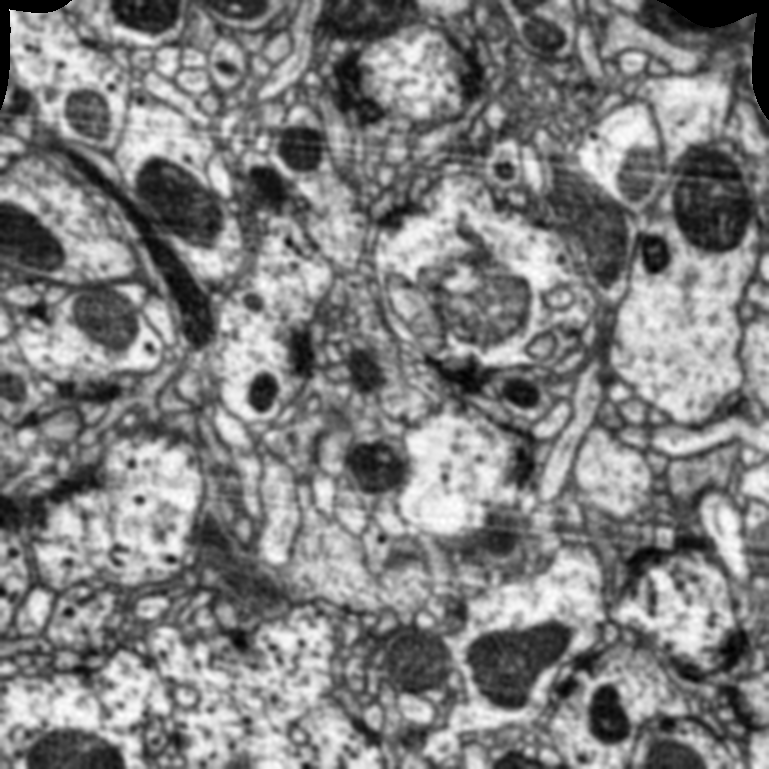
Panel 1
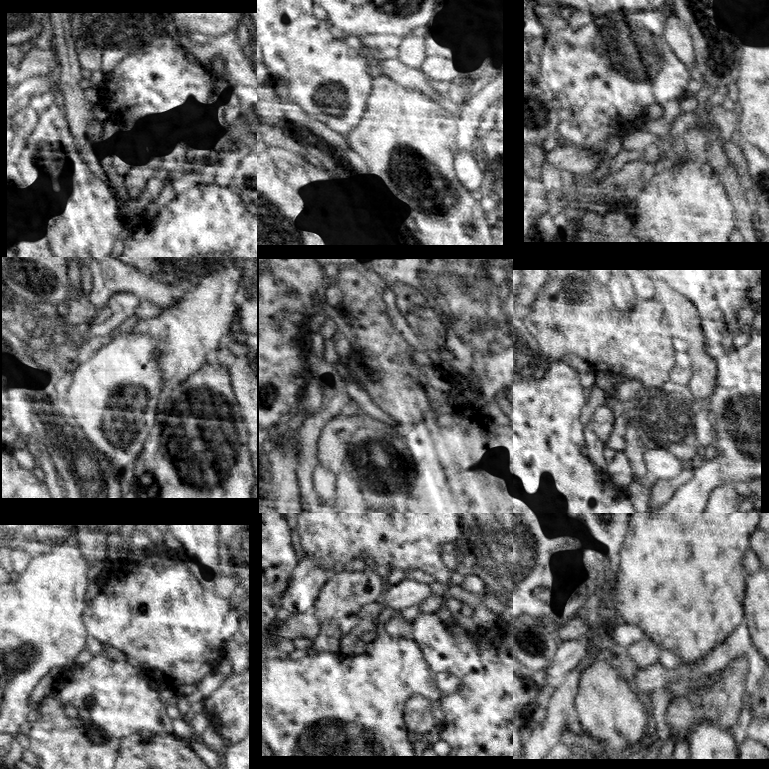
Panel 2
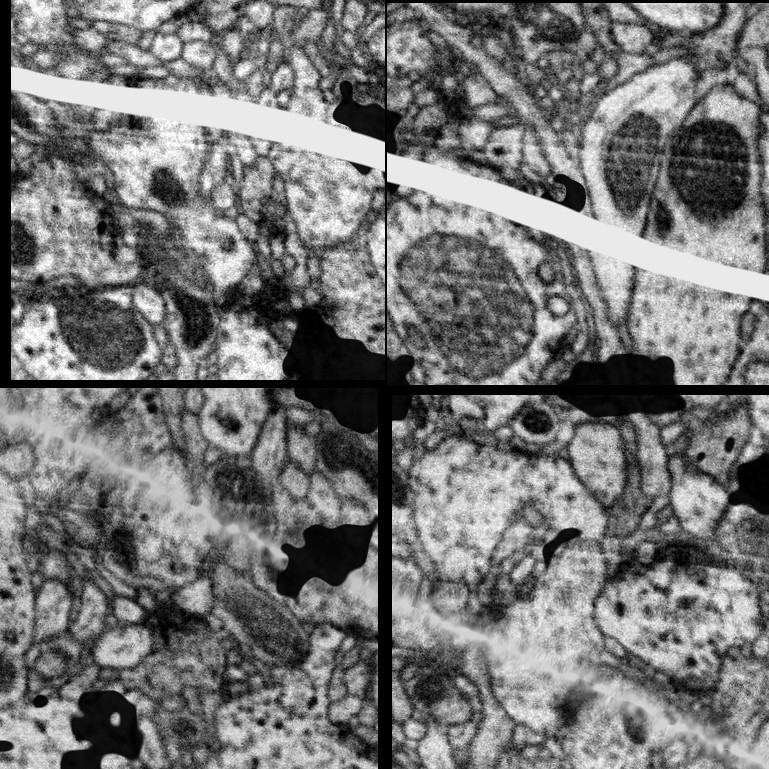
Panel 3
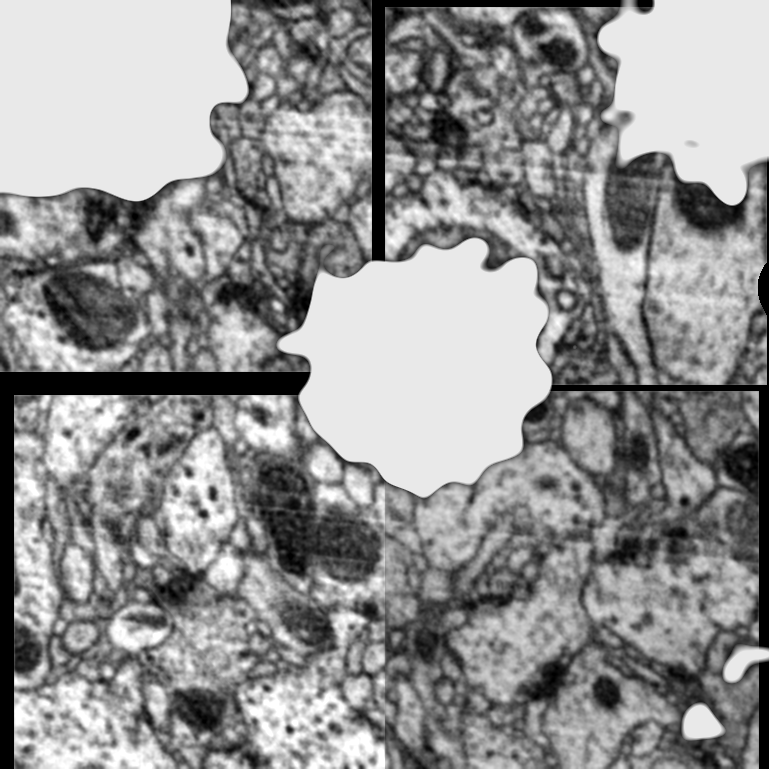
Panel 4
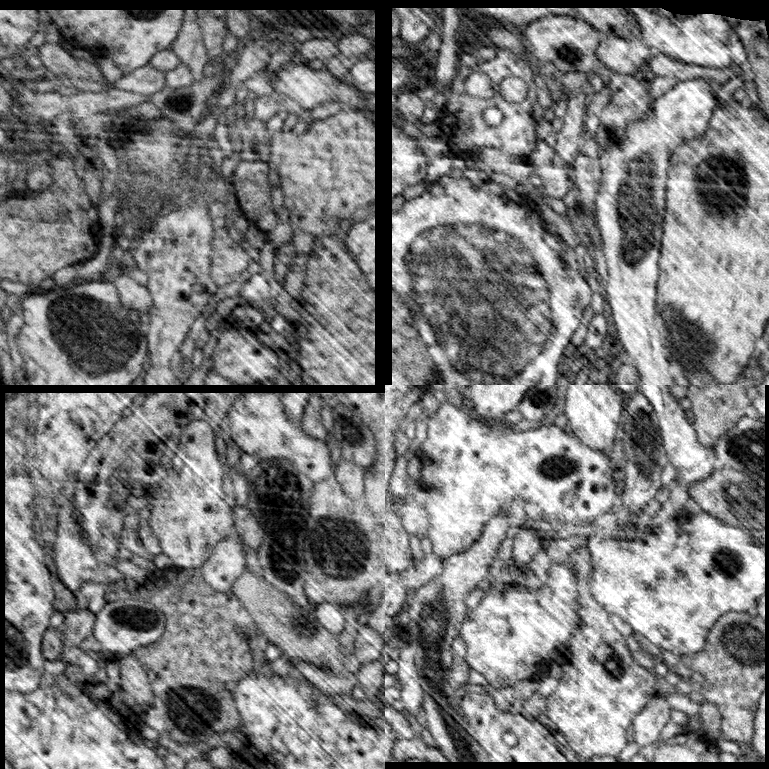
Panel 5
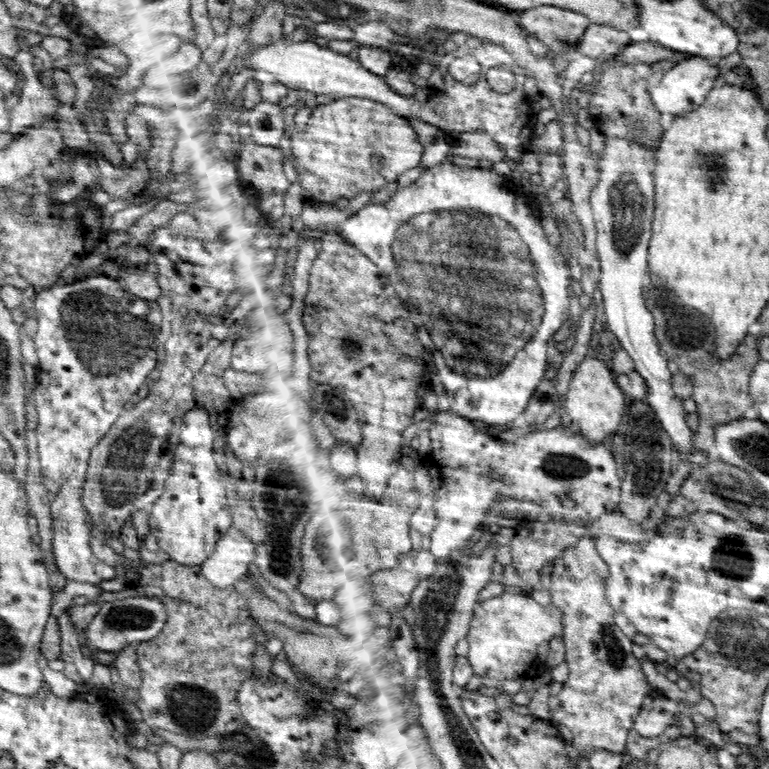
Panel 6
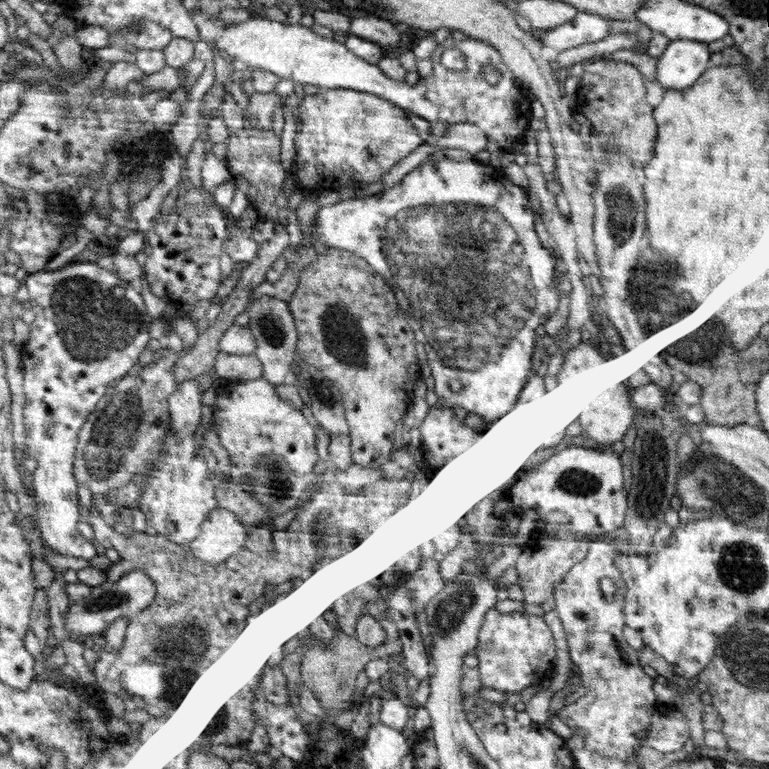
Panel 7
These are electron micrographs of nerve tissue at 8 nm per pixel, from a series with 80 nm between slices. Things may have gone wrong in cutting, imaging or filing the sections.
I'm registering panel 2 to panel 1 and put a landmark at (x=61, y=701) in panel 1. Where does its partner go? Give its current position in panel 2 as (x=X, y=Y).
(x=323, y=687)

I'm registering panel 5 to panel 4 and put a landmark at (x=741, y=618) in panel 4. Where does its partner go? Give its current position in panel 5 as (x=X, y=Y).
(x=747, y=604)

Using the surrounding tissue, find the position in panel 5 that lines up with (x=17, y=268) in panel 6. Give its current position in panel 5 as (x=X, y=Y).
(x=4, y=271)

